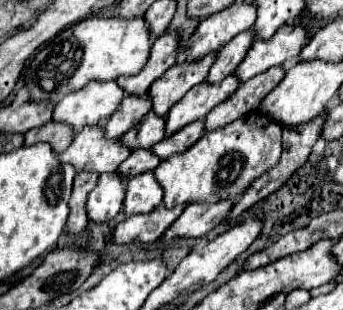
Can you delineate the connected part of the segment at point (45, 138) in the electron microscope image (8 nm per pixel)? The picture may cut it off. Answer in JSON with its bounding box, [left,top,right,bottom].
[24,122,72,154]

